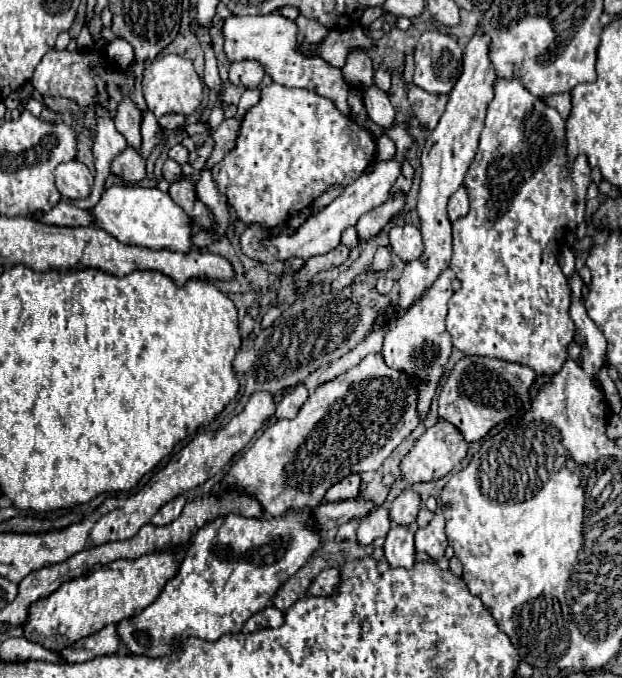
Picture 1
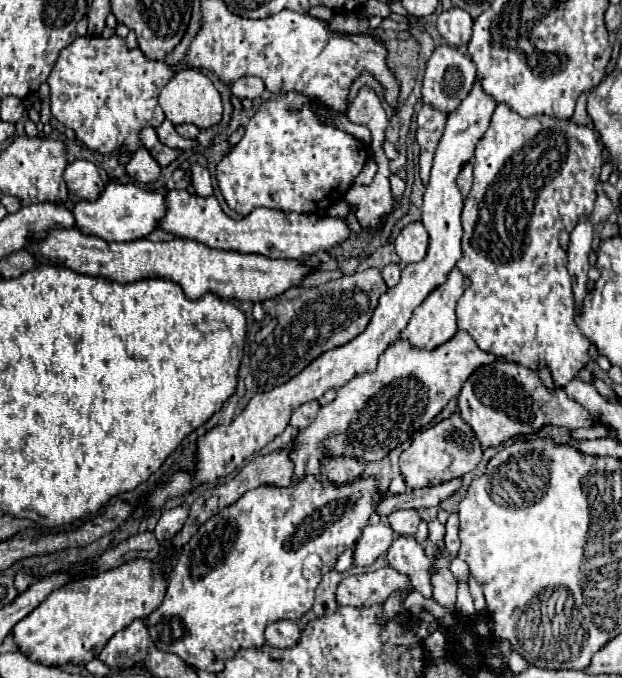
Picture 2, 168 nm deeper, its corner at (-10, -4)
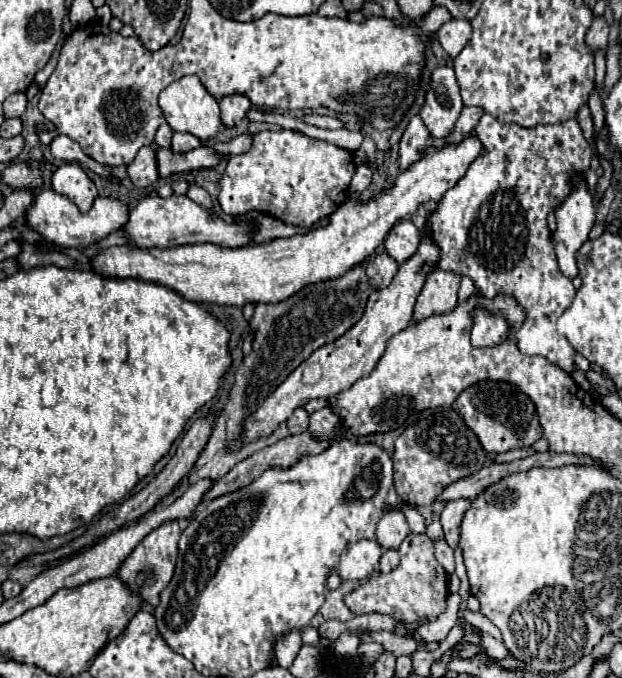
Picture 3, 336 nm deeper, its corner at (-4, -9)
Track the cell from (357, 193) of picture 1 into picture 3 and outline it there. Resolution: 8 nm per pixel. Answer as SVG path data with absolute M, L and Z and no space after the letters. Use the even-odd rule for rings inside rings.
M171 195L167 199L147 197L131 213L121 231L127 243L137 249L167 249L189 243L215 243L221 247L243 247L249 243L249 231L255 223L225 223L223 219L209 215L203 207L193 203L187 195Z

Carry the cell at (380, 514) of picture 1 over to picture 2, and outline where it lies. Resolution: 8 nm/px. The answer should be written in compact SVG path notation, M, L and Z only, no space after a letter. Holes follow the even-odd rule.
M373 520L361 534L361 538L355 544L355 564L357 566L369 566L373 564L379 556L387 552L391 542L395 540L395 532L391 526L383 520Z

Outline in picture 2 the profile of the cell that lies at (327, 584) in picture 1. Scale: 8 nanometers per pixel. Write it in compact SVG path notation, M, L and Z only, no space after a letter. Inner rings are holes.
M391 566L379 568L375 572L353 574L353 576L343 578L341 584L337 586L337 604L359 608L363 604L385 602L399 588L403 588L407 592L413 590L409 586L407 576L399 574Z

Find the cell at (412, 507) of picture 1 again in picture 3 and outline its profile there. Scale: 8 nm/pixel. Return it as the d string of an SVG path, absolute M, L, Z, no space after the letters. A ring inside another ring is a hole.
M389 509L377 525L377 543L383 549L397 549L401 541L409 535L409 525L399 509Z

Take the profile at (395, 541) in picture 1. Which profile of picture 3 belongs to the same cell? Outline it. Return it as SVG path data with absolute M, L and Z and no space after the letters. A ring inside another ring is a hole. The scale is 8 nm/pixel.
M395 549L383 551L381 563L379 563L379 571L381 571L381 573L389 573L389 571L393 571L397 565L399 565L399 553L397 553Z

